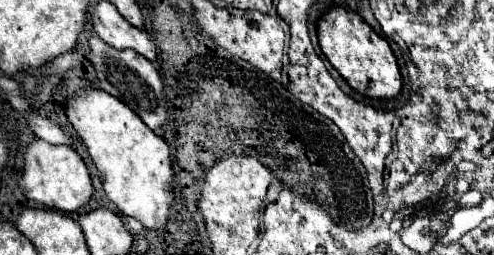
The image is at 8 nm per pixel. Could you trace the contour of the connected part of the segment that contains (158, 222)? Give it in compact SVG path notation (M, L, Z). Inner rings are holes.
M94 87L80 89L72 99L66 101L66 117L88 147L88 153L100 171L108 199L124 215L136 217L146 229L162 229L174 201L174 173L166 141L150 131L128 105Z

